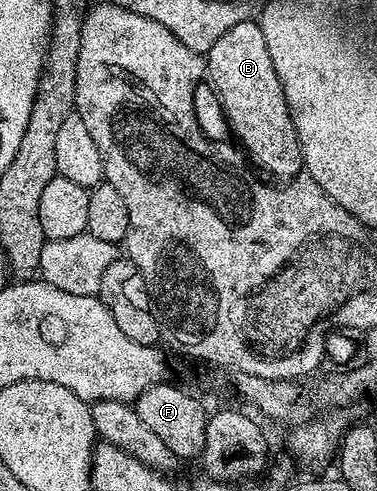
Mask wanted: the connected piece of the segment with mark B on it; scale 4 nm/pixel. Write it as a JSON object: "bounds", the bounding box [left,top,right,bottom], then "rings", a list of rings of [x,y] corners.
{"bounds":[207,19,305,181],"rings":[[[248,19],[234,25],[211,45],[207,52],[207,83],[213,86],[229,123],[241,138],[245,151],[265,171],[270,171],[277,181],[291,181],[302,174],[305,162],[283,97],[283,85],[279,85],[279,73],[267,53],[267,41],[263,41],[260,22]]]}

